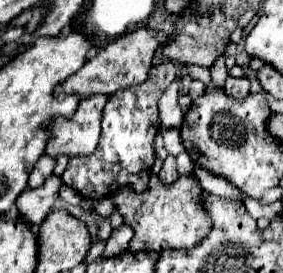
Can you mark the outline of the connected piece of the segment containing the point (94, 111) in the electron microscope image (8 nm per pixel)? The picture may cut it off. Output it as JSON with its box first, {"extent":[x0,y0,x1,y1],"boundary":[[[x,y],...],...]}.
{"extent":[46,95,110,155],"boundary":[[[90,95],[80,101],[78,111],[72,119],[56,119],[54,121],[54,137],[46,147],[48,155],[90,155],[98,145],[100,135],[100,119],[102,109],[110,97],[106,95]]]}

